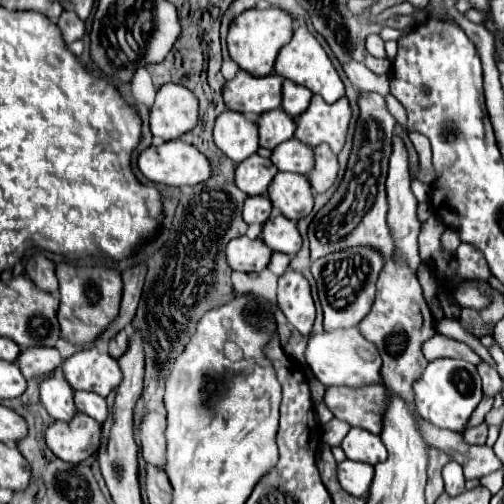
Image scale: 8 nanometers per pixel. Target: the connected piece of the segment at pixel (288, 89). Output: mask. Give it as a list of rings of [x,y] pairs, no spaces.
[[[284,79],[284,83],[282,83],[282,109],[290,117],[298,117],[308,107],[310,99],[312,99],[312,93],[306,87]]]

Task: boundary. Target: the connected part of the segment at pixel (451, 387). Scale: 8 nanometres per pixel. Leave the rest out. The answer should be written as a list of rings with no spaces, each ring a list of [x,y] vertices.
[[[434,359],[428,363],[420,379],[414,381],[414,395],[416,395],[416,411],[418,415],[440,427],[440,429],[450,429],[450,431],[460,431],[464,429],[468,417],[476,409],[476,405],[482,399],[482,385],[480,385],[480,375],[476,367],[468,361],[462,359]]]

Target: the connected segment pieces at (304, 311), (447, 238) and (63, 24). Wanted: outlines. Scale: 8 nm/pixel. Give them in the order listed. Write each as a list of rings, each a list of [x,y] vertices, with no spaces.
[[[288,269],[278,279],[278,305],[296,331],[306,337],[312,333],[316,307],[310,295],[310,285],[300,273]]]
[[[446,229],[446,231],[442,233],[442,237],[440,237],[440,243],[442,243],[442,249],[444,249],[446,253],[454,253],[456,247],[460,245],[458,233],[454,233],[454,229]]]
[[[64,11],[56,25],[62,31],[62,39],[66,45],[70,45],[72,41],[78,41],[84,35],[84,21],[80,21],[74,11]]]

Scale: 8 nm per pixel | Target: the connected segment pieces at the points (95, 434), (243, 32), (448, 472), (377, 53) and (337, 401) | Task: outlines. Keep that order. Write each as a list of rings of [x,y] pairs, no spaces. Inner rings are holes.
[[[80,411],[68,423],[52,421],[44,435],[52,453],[74,465],[88,459],[100,445],[100,425]]]
[[[272,7],[268,11],[250,9],[246,13],[240,13],[228,31],[228,51],[234,63],[238,63],[240,69],[254,77],[266,77],[274,71],[274,61],[278,51],[292,39],[292,17],[284,9]]]
[[[450,461],[444,465],[442,469],[442,477],[444,477],[444,485],[446,485],[446,493],[456,497],[464,491],[464,475],[462,475],[462,467],[456,461]]]
[[[368,35],[368,39],[366,39],[366,49],[368,49],[374,57],[380,57],[380,59],[386,57],[386,53],[384,53],[384,41],[382,41],[380,35]]]
[[[380,383],[362,387],[328,387],[324,393],[324,403],[336,419],[370,433],[380,433],[386,401],[388,393]]]

